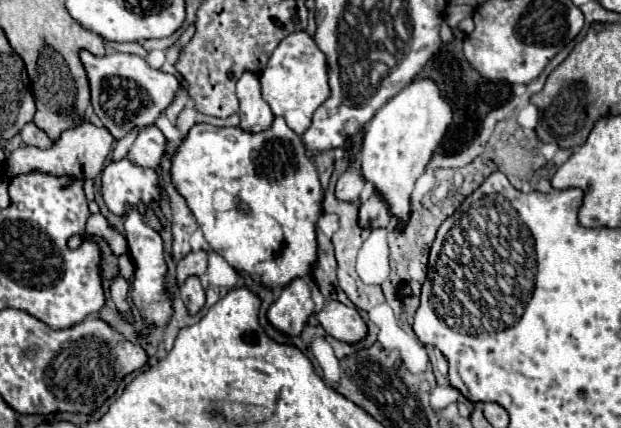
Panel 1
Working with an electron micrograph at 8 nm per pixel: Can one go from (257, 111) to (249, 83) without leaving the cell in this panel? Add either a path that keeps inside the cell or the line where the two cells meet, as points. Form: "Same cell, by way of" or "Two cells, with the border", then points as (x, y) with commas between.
Same cell, by way of (255, 103)

